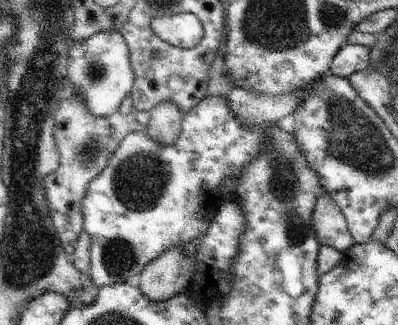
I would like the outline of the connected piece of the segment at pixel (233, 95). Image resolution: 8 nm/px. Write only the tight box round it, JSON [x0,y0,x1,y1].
[226,87,301,127]

